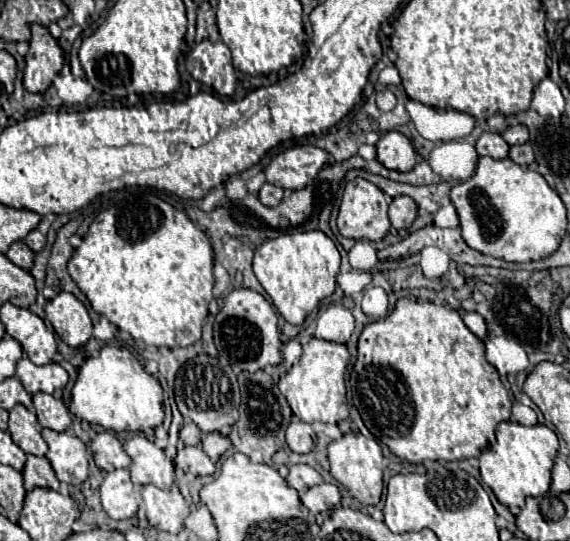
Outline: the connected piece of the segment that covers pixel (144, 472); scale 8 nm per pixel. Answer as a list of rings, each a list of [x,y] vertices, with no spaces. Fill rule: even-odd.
[[[165,416],[163,423],[157,428],[145,431],[120,431],[119,433],[109,431],[119,439],[119,443],[123,445],[123,449],[133,461],[131,467],[127,467],[127,471],[129,475],[131,471],[131,481],[135,485],[151,483],[159,489],[169,489],[174,483],[174,463],[164,453],[171,424],[168,416]],[[139,434],[147,439],[139,437]]]

